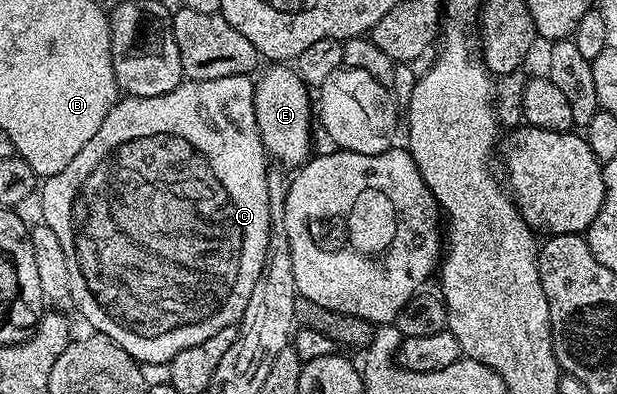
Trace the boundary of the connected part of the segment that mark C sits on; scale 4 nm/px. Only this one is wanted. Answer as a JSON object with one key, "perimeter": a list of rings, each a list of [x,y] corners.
{"perimeter":[[[232,75],[224,79],[204,79],[203,81],[186,79],[183,80],[182,84],[177,85],[175,89],[168,91],[168,95],[156,95],[155,97],[131,97],[126,95],[115,101],[112,111],[108,111],[104,123],[100,123],[100,131],[96,131],[96,135],[92,135],[92,139],[88,139],[88,143],[84,143],[84,151],[80,151],[80,155],[76,155],[76,159],[72,159],[72,163],[68,163],[68,167],[64,167],[64,171],[45,178],[40,185],[40,197],[42,193],[41,220],[48,227],[52,227],[52,231],[56,231],[56,239],[60,239],[60,244],[64,247],[64,255],[68,262],[69,304],[78,308],[79,315],[91,325],[89,328],[93,332],[103,333],[108,336],[109,339],[114,340],[128,355],[134,357],[141,364],[169,363],[176,355],[180,355],[180,351],[185,351],[187,347],[196,347],[196,343],[204,343],[204,339],[216,335],[216,331],[224,331],[224,327],[229,325],[237,326],[244,315],[244,307],[248,307],[248,298],[252,296],[252,287],[256,287],[256,279],[260,279],[260,271],[264,267],[264,259],[268,251],[270,208],[268,207],[267,168],[268,154],[266,148],[262,146],[260,131],[256,123],[254,81],[247,75]]]}

